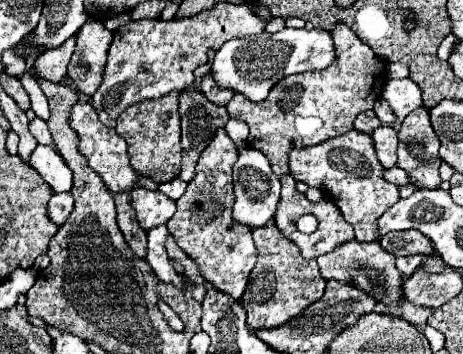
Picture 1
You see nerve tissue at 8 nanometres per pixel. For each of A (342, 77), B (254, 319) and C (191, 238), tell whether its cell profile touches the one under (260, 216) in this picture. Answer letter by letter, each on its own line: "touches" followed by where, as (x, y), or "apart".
A: touches (266, 158)
B: touches (264, 225)
C: touches (233, 195)

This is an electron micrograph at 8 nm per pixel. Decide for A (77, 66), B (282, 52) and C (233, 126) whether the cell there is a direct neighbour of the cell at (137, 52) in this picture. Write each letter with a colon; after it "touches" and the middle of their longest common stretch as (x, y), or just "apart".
A: touches (104, 65)
B: touches (240, 38)
C: apart

